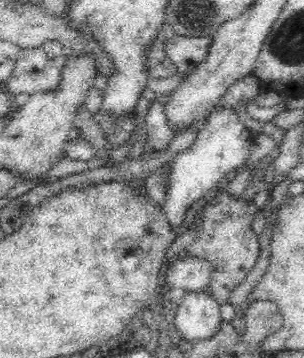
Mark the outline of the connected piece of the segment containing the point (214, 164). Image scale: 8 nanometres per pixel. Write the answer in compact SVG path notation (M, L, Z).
M214 108L204 121L204 127L198 132L197 138L193 144L177 154L169 165L170 177L168 178L162 208L166 212L166 219L172 230L177 230L177 227L183 222L185 216L187 216L187 210L191 208L191 204L193 204L195 200L201 198L201 196L210 189L213 189L227 172L242 166L245 160L248 159L250 153L253 134L250 133L245 125L239 123L236 115L236 108Z

